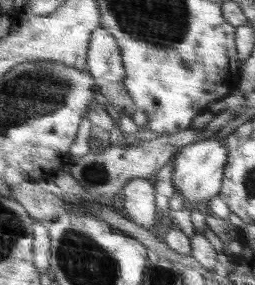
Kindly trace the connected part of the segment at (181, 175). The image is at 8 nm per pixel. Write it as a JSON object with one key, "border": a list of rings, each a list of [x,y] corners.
{"border":[[[225,138],[199,140],[194,144],[183,146],[174,155],[172,185],[186,198],[186,207],[190,211],[193,208],[197,209],[197,203],[208,203],[213,196],[220,193],[227,155],[229,152],[225,146]]]}

